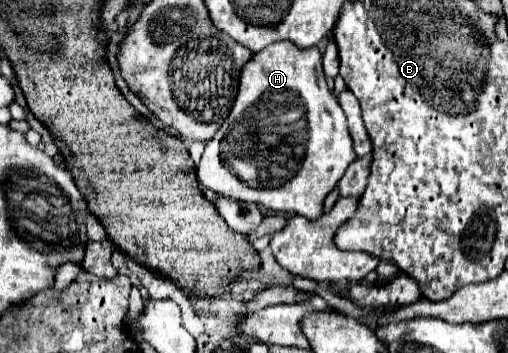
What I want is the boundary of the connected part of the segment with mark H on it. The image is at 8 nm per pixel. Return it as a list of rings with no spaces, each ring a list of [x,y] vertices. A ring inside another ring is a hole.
[[[271,43],[263,51],[255,53],[243,67],[239,77],[239,91],[231,113],[223,121],[215,137],[205,145],[201,163],[197,165],[197,179],[199,185],[203,185],[205,189],[211,189],[213,193],[227,199],[255,203],[273,211],[303,215],[315,221],[323,213],[323,199],[335,189],[337,181],[343,177],[355,157],[357,155],[353,151],[353,141],[347,131],[347,119],[343,115],[343,109],[339,107],[335,95],[325,83],[319,49],[315,47],[301,51],[293,43]],[[269,123],[275,125],[277,135],[269,135]],[[233,157],[253,163],[255,177],[243,179],[237,171],[225,171],[225,165]]]

